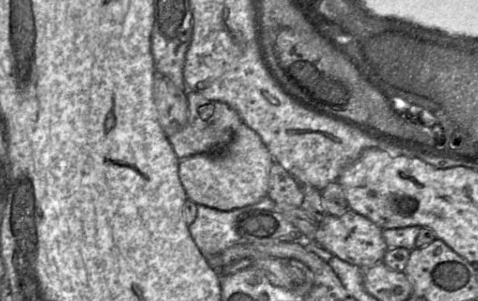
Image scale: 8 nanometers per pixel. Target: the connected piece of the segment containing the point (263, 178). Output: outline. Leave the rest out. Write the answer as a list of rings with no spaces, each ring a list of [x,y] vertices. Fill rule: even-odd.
[[[242,123],[232,142],[217,154],[196,154],[180,160],[179,179],[187,198],[197,205],[231,211],[255,204],[268,195],[270,170],[275,162],[261,137]]]

